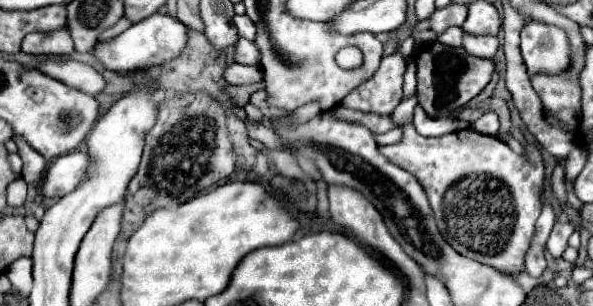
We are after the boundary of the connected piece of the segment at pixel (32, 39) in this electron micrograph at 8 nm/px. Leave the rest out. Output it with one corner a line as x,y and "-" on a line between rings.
63,28
63,32
51,32
51,34
35,32
31,36
25,36
21,52
35,56
57,56
57,54
67,56
73,52
73,44
67,28

